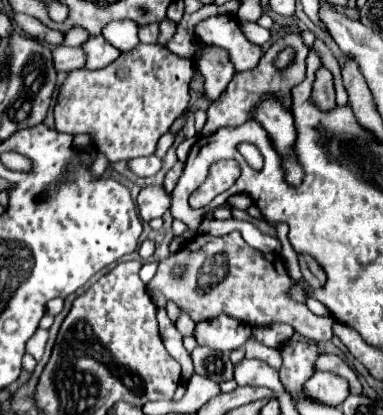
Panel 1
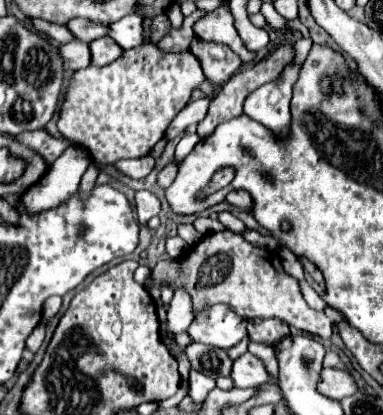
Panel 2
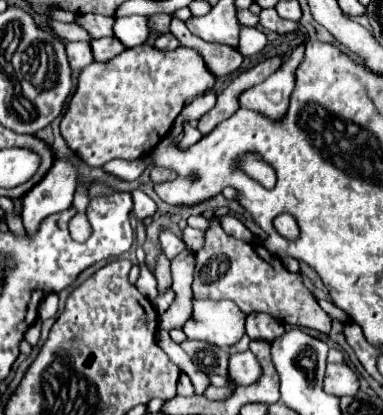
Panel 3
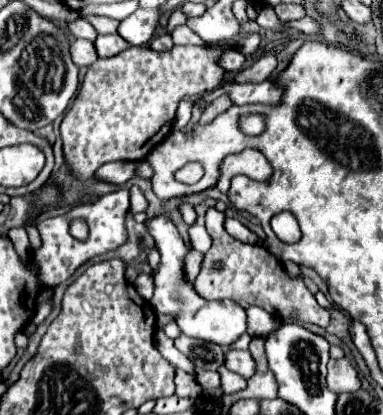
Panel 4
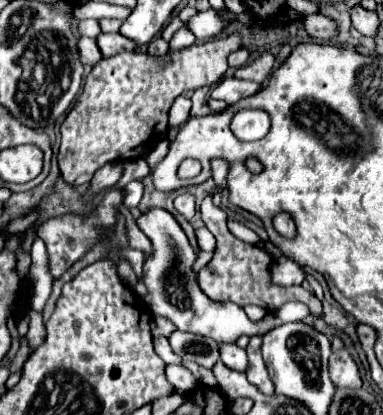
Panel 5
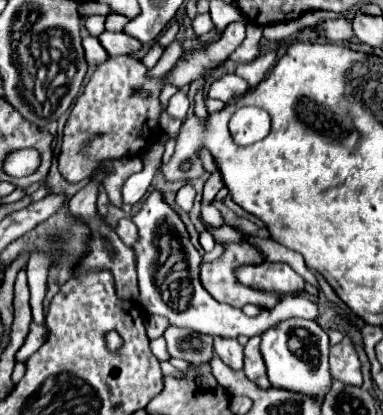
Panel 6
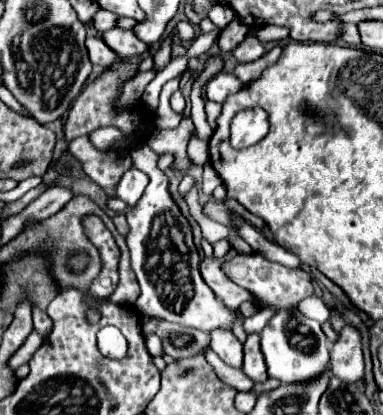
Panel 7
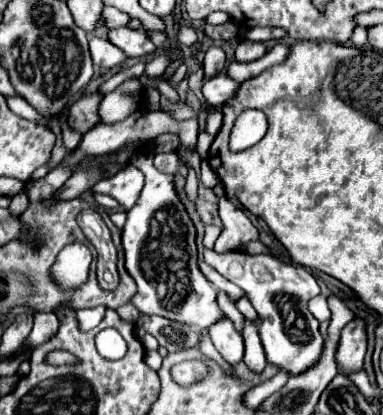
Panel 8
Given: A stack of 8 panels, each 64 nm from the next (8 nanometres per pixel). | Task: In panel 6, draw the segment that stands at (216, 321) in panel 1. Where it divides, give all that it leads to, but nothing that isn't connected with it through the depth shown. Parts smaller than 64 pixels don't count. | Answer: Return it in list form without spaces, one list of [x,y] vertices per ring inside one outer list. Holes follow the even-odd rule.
[[[158,190],[150,192],[142,208],[130,218],[138,228],[138,242],[134,244],[136,272],[138,272],[138,284],[140,284],[138,304],[148,314],[164,316],[168,318],[170,324],[176,324],[180,328],[192,328],[192,332],[204,332],[210,336],[232,336],[232,338],[240,334],[246,334],[246,336],[262,334],[268,328],[272,328],[272,324],[292,316],[312,318],[312,320],[320,316],[318,304],[312,304],[312,300],[308,298],[284,298],[274,308],[262,310],[254,318],[248,318],[238,308],[230,308],[228,304],[216,302],[208,294],[208,290],[202,288],[202,284],[198,282],[200,264],[202,264],[200,252],[192,246],[180,216],[164,202]]]

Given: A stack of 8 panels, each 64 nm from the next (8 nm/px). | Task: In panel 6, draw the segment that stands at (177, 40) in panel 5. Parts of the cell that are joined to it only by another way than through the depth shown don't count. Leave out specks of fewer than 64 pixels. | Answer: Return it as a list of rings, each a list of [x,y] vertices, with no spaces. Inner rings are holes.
[[[172,42],[172,46],[162,54],[158,64],[146,72],[146,76],[148,78],[160,78],[164,72],[168,72],[176,64],[176,58],[180,56],[180,52],[182,52],[182,42]]]

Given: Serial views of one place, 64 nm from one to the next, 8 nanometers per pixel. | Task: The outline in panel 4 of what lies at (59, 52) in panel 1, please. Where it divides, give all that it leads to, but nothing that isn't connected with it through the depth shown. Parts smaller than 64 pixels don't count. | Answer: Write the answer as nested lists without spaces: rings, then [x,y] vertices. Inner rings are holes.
[[[74,40],[72,42],[72,60],[76,60],[76,64],[80,68],[86,68],[92,62],[96,62],[98,54],[96,54],[94,42],[90,42],[90,40]]]

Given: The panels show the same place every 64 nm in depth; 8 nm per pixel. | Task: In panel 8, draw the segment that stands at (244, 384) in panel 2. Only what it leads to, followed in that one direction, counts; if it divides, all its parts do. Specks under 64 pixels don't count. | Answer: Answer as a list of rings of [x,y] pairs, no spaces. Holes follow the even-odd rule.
[[[220,318],[216,324],[210,326],[210,336],[212,342],[216,346],[216,350],[220,352],[220,356],[228,362],[228,364],[236,364],[242,360],[244,356],[244,340],[242,334],[236,332],[234,322],[230,318]]]

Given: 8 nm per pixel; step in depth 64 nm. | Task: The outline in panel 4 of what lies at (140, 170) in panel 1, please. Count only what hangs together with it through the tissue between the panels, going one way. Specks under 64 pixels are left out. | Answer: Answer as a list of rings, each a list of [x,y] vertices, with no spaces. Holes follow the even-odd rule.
[[[112,162],[112,164],[100,166],[94,176],[102,182],[122,186],[132,178],[132,168],[136,168],[136,166],[132,166],[130,162]]]

